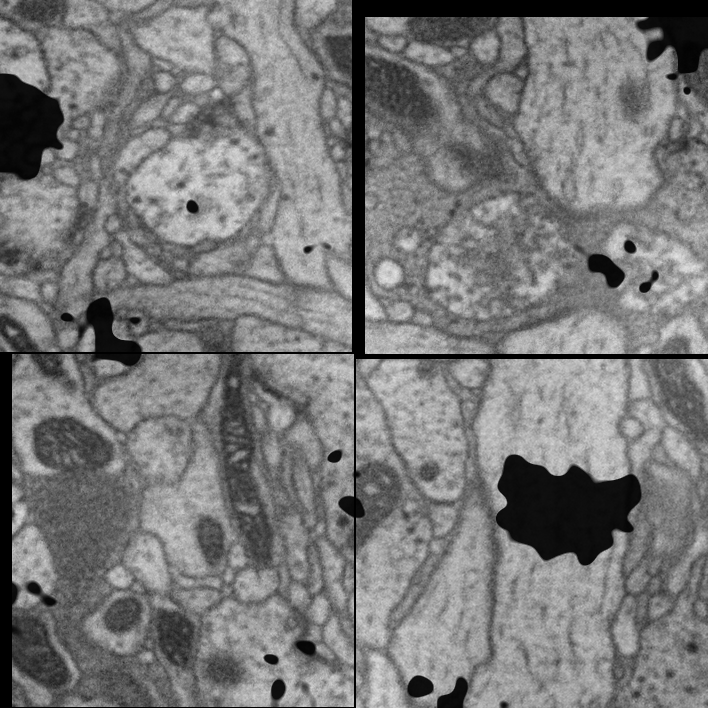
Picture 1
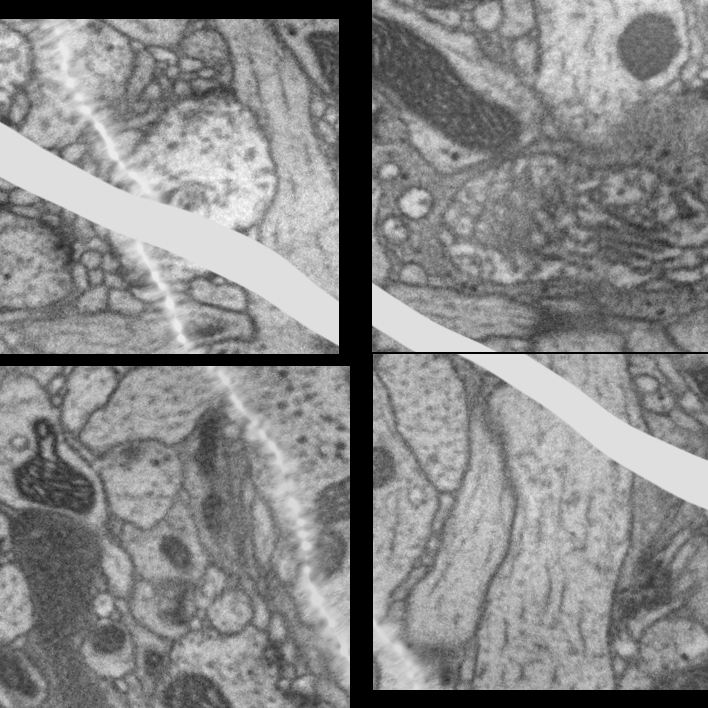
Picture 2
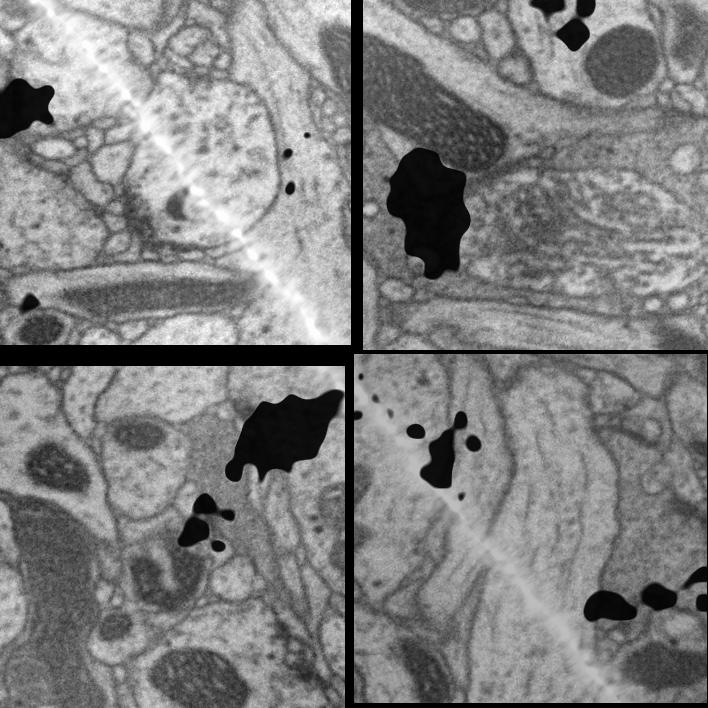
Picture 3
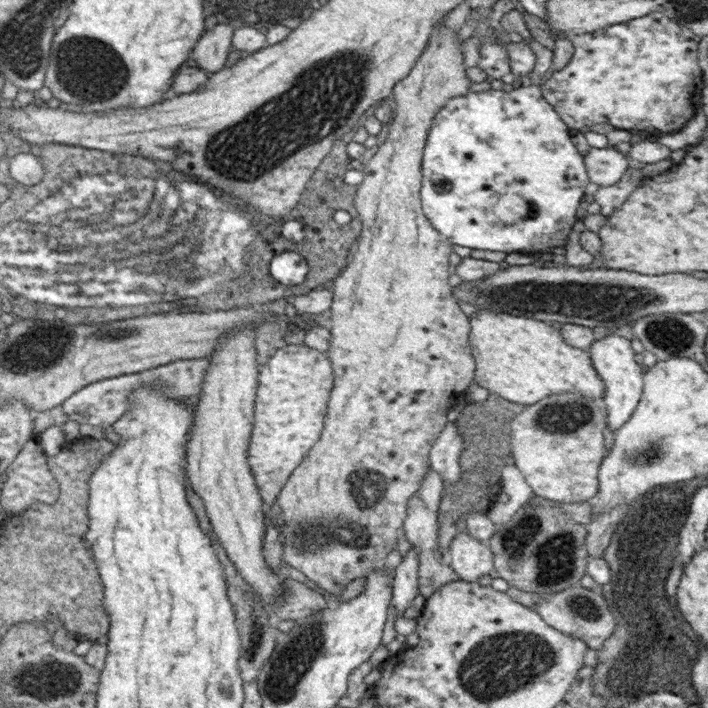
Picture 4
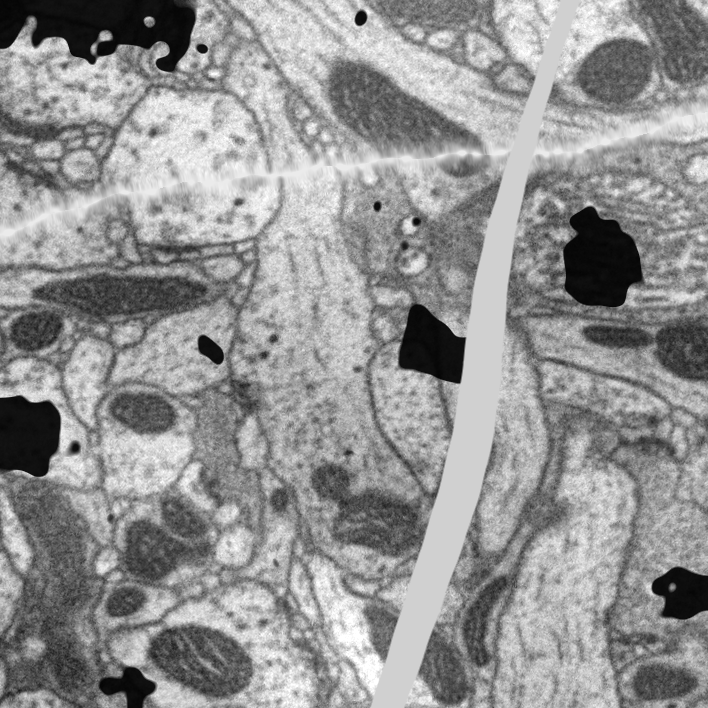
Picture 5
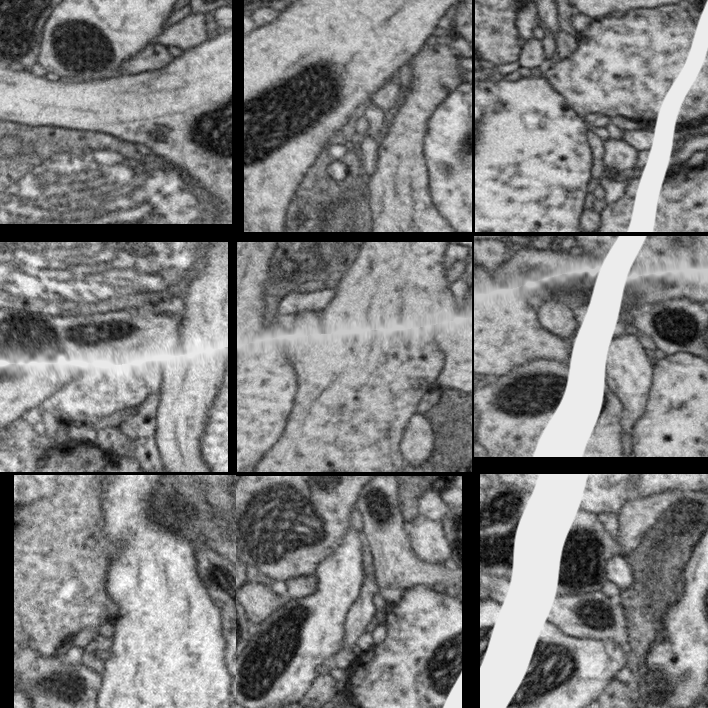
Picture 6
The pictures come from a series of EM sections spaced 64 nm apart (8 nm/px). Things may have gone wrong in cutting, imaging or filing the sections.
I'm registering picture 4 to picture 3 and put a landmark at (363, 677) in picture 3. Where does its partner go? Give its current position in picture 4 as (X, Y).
(347, 677)

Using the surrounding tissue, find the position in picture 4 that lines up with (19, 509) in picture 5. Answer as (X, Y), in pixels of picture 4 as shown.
(686, 513)

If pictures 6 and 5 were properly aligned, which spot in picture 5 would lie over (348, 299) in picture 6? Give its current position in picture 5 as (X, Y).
(349, 294)

